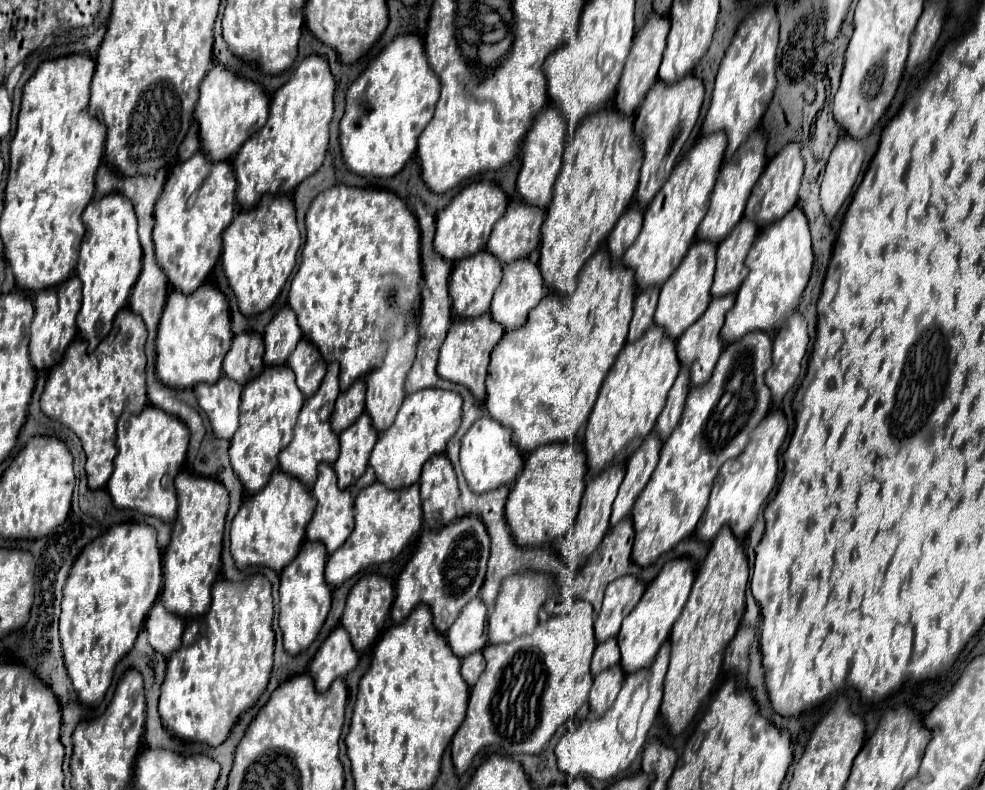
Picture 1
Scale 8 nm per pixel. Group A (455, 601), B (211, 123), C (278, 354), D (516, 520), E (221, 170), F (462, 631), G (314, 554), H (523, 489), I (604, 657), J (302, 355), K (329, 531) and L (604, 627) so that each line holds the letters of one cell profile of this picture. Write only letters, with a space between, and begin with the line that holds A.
A
B
C
D H
E
F
G
I
J
K
L

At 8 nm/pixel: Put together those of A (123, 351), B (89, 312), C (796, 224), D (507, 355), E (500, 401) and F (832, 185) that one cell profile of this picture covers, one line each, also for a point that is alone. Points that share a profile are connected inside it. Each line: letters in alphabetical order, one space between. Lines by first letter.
A
B
C
D E
F

